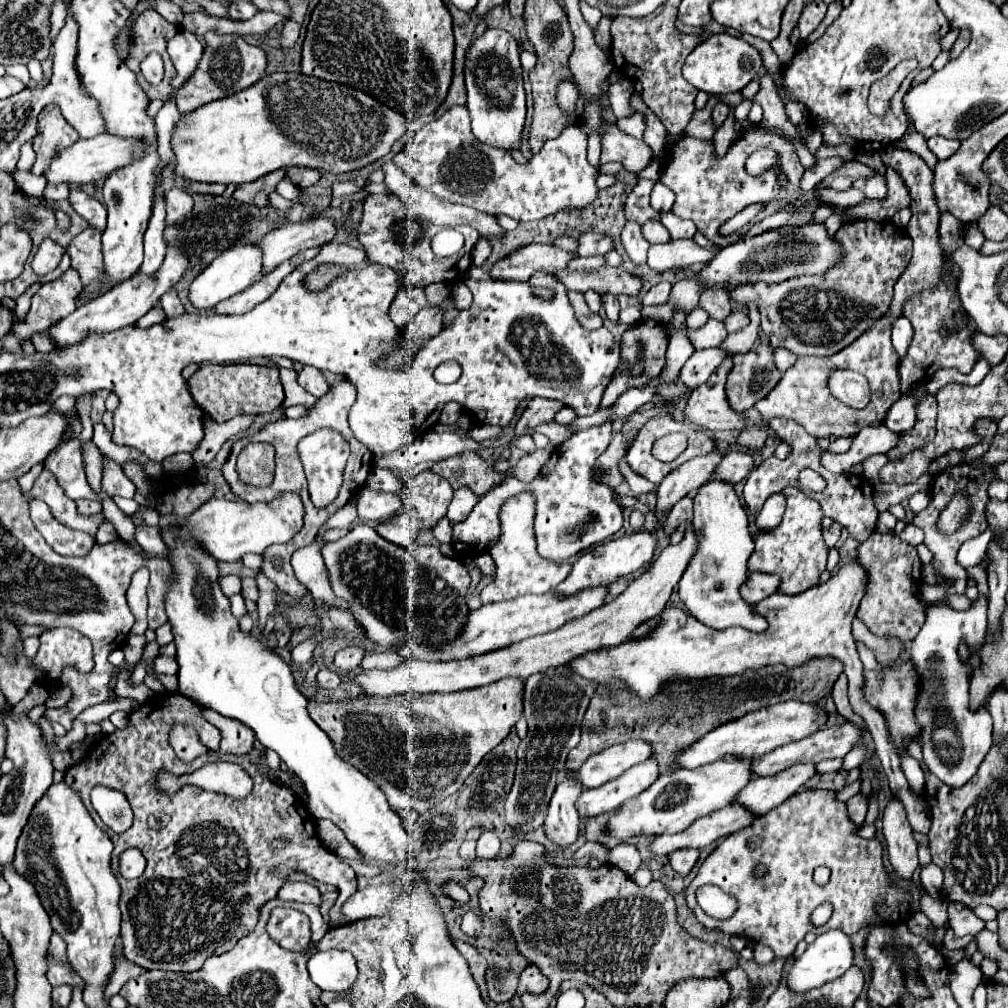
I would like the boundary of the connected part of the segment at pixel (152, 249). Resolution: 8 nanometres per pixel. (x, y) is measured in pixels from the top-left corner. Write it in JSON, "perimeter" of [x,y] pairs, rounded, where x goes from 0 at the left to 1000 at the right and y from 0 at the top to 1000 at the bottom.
{"perimeter":[[[156,185],[156,196],[154,196],[154,208],[148,220],[148,226],[144,230],[144,258],[138,266],[138,272],[152,274],[160,266],[164,258],[166,244],[162,240],[162,226],[164,226],[164,198],[160,192],[160,185]]]}

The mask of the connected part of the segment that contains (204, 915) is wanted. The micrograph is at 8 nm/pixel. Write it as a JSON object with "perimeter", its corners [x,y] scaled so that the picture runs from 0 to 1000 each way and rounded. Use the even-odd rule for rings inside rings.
{"perimeter":[[[168,687],[154,688],[150,694],[146,694],[144,698],[140,698],[136,704],[128,708],[128,720],[124,724],[114,724],[112,728],[104,728],[96,732],[96,738],[84,750],[86,756],[82,754],[76,758],[76,768],[72,770],[72,776],[70,776],[70,782],[78,786],[82,798],[86,800],[92,812],[96,812],[96,808],[88,796],[88,786],[92,780],[98,780],[98,778],[122,786],[132,802],[134,817],[130,819],[130,823],[122,827],[114,827],[106,823],[104,827],[114,837],[114,857],[118,847],[122,847],[126,841],[138,841],[140,847],[146,851],[146,861],[136,873],[124,873],[118,865],[114,867],[122,883],[120,895],[118,895],[118,901],[122,905],[122,915],[120,915],[122,944],[126,952],[138,956],[144,962],[191,964],[201,958],[203,950],[227,944],[237,931],[245,929],[253,921],[259,899],[265,893],[275,889],[277,881],[285,875],[285,869],[291,865],[301,865],[314,875],[330,877],[336,881],[336,892],[332,894],[326,905],[328,919],[334,919],[340,914],[338,899],[346,889],[354,885],[354,873],[352,873],[350,861],[320,839],[320,835],[314,829],[314,813],[309,812],[309,808],[305,812],[303,802],[299,812],[299,798],[295,796],[293,786],[285,780],[273,778],[271,774],[255,766],[253,756],[261,750],[261,744],[249,744],[241,750],[227,750],[227,754],[231,752],[229,756],[251,754],[253,780],[247,786],[247,790],[243,790],[241,794],[233,794],[221,788],[211,788],[195,780],[182,780],[172,790],[166,790],[154,784],[154,772],[160,762],[170,768],[189,768],[191,764],[195,764],[197,760],[205,756],[219,754],[219,750],[211,746],[215,744],[215,740],[211,738],[211,722],[213,720],[201,712],[201,702],[189,696],[188,692],[184,692],[182,688],[168,688]],[[174,716],[193,718],[199,736],[207,740],[209,746],[203,748],[201,752],[195,752],[189,758],[180,756],[166,736],[166,728]],[[275,829],[281,829],[287,833],[287,839],[281,841],[279,845],[271,845],[267,839],[267,835]]]}

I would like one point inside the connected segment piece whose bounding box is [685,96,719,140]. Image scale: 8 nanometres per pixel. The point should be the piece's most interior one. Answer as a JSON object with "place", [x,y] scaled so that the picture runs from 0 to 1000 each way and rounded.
{"place":[695,125]}

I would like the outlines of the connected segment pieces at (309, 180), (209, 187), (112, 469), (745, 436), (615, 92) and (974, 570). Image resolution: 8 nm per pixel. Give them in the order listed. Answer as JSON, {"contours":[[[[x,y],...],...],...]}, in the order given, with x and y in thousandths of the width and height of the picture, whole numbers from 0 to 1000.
{"contours":[[[[293,165],[293,167],[287,169],[285,177],[287,177],[293,185],[297,185],[297,187],[303,188],[303,187],[311,185],[311,183],[318,177],[318,171],[316,171],[316,169],[311,169],[311,167],[303,167],[303,165]]],[[[193,181],[189,183],[189,190],[197,190],[197,192],[211,192],[211,194],[217,194],[223,190],[225,185],[221,183],[199,183],[199,181]]],[[[102,452],[104,456],[104,466],[102,466],[102,486],[108,492],[122,492],[122,494],[132,494],[134,492],[134,482],[132,478],[122,470],[120,462],[110,456],[108,452]]],[[[745,423],[743,427],[739,427],[737,431],[731,431],[729,438],[745,448],[751,448],[759,442],[759,427],[757,425],[751,425],[751,423]]],[[[614,77],[610,83],[606,83],[604,99],[612,117],[624,117],[630,113],[630,109],[626,107],[626,91],[626,79],[622,77]]],[[[968,561],[960,563],[958,567],[961,573],[964,573],[968,576],[971,587],[977,590],[981,590],[978,566],[972,561]]]]}

